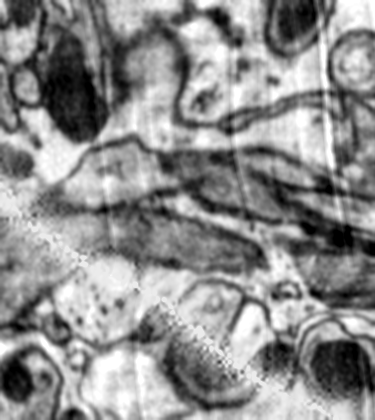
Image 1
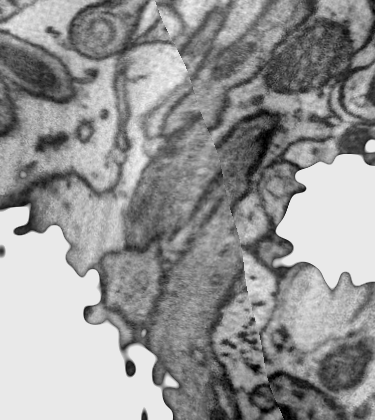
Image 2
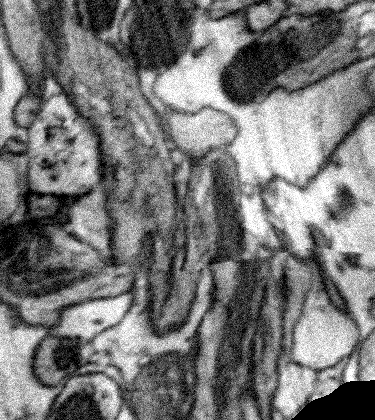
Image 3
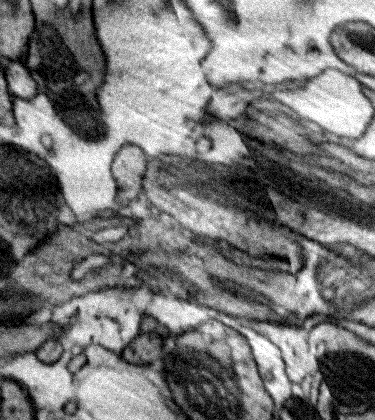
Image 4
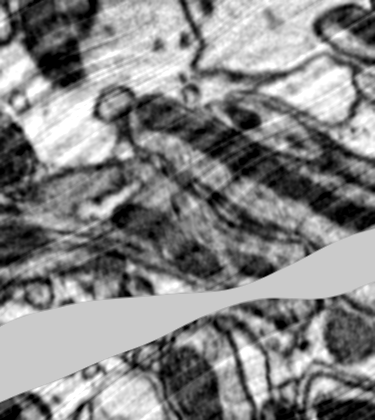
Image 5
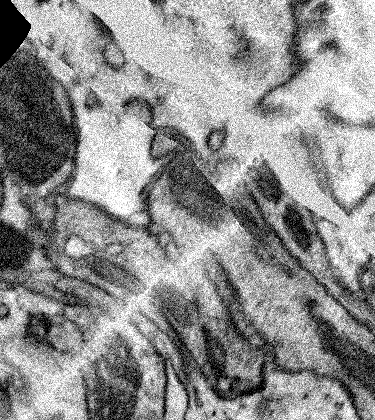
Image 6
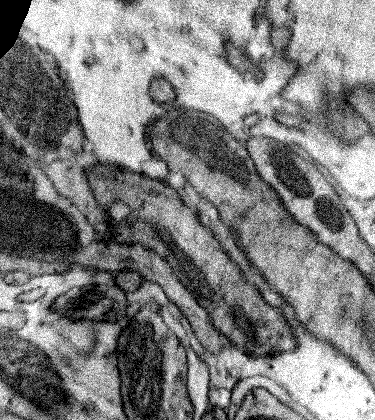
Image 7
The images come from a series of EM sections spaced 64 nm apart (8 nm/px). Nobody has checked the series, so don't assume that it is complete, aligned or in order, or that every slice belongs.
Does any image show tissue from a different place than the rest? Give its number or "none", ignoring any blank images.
none

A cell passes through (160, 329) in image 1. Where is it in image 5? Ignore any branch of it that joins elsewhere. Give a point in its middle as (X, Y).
(141, 354)

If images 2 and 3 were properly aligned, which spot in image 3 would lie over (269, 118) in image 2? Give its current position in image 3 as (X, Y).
(169, 315)

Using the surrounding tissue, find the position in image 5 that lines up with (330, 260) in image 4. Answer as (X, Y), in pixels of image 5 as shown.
(332, 310)

